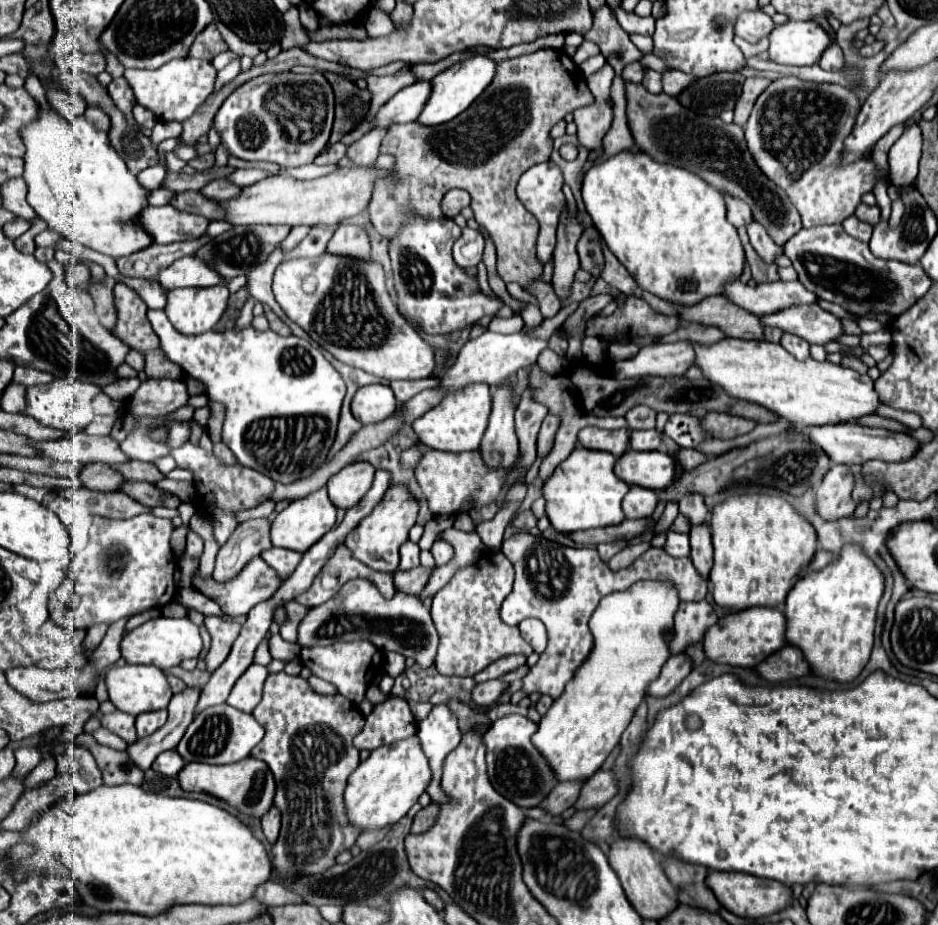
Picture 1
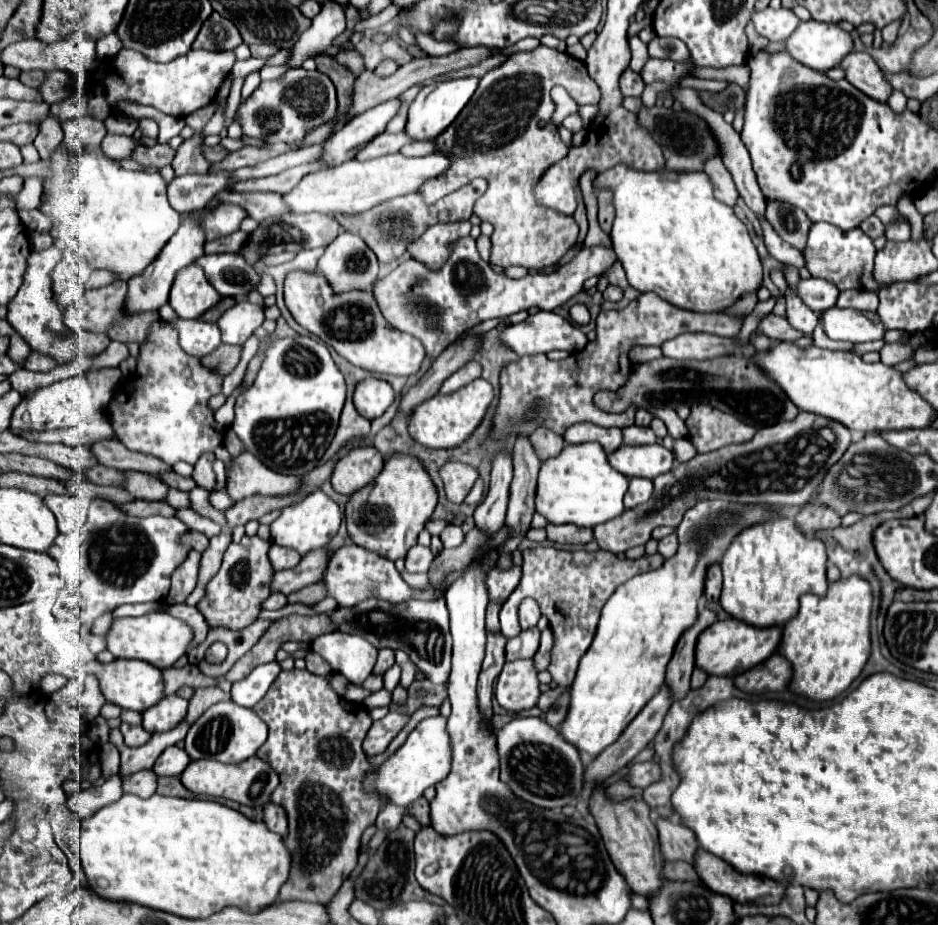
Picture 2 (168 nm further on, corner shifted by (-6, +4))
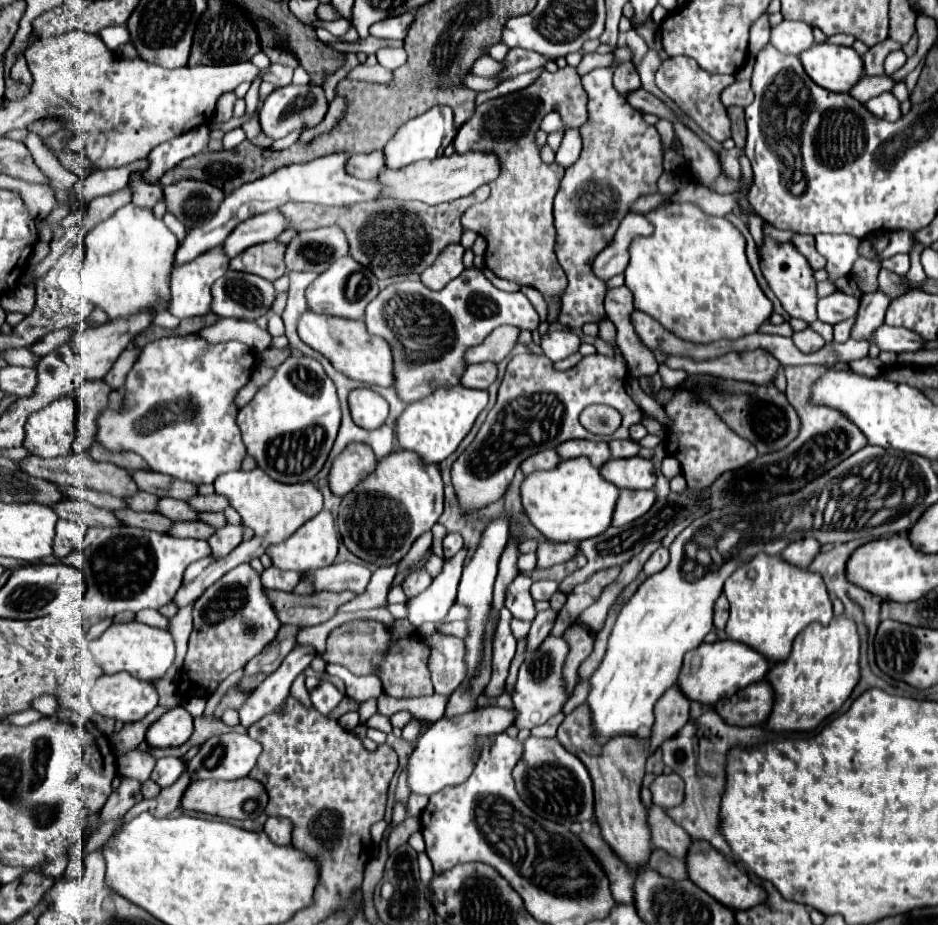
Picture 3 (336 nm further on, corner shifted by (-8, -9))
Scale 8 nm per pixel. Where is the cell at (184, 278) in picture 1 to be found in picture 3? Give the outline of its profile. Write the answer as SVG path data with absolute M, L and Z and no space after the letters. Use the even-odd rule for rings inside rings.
M230 269L212 285L210 311L218 317L256 321L268 313L274 299L276 291L270 281Z

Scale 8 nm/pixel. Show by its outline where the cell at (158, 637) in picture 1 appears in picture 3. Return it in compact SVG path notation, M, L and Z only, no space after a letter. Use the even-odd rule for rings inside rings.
M140 621L128 623L112 623L98 639L90 643L90 651L96 663L104 669L104 673L120 673L126 671L138 679L150 681L162 677L168 667L174 663L174 639L166 629L150 627Z

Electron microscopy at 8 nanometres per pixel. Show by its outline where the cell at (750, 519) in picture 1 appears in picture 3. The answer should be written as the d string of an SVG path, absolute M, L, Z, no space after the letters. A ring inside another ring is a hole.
M756 555L748 565L736 569L724 583L724 593L730 601L730 619L726 635L732 641L744 643L750 649L764 655L768 661L786 661L796 635L812 621L828 625L832 621L832 601L820 575L808 569L792 567L784 559L770 555ZM748 569L756 571L754 579L748 579Z

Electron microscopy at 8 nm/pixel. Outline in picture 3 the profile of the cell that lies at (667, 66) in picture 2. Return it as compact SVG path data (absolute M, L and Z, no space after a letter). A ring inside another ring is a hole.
M670 57L656 71L656 85L664 91L690 119L694 119L714 141L724 143L730 139L730 119L726 107L720 101L720 93L736 81L734 75L712 75L698 67L694 59L688 57Z

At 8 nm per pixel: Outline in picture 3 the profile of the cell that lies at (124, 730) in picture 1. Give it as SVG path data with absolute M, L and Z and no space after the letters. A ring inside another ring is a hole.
M130 751L128 755L118 757L118 771L124 777L136 779L140 783L144 783L146 779L150 779L150 773L154 769L154 757L148 755L146 751Z

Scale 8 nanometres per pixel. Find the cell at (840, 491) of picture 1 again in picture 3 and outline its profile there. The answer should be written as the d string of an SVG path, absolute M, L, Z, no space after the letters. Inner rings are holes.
M806 537L806 539L790 543L780 553L780 557L786 563L792 563L794 567L802 567L804 569L804 567L808 567L812 563L812 559L818 555L818 551L820 551L820 543L816 543L812 537Z

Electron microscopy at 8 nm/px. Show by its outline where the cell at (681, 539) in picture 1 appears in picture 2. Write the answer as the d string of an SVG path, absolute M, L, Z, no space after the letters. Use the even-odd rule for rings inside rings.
M672 532L670 536L666 536L666 538L660 540L658 550L660 550L660 554L662 554L664 558L672 558L672 556L678 552L678 546L680 546L680 542L678 542L678 534Z

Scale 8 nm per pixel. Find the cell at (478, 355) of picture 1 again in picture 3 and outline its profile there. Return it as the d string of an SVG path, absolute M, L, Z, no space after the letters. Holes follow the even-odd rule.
M554 331L542 335L542 351L550 361L560 361L576 353L578 347L580 347L580 339L570 331Z

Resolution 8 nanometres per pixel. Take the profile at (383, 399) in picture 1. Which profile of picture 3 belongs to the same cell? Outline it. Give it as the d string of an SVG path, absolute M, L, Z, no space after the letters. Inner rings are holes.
M354 389L348 395L348 407L352 421L364 429L382 427L388 417L388 403L372 389Z

